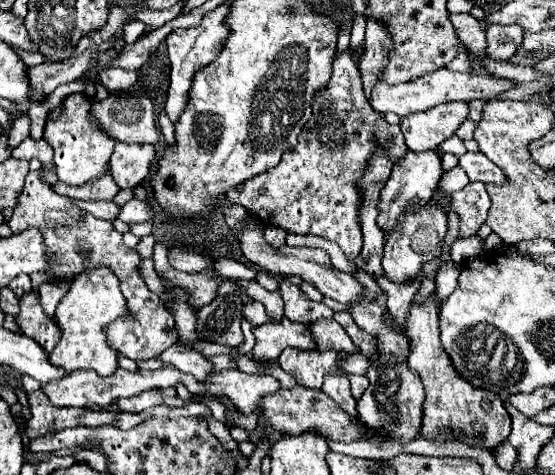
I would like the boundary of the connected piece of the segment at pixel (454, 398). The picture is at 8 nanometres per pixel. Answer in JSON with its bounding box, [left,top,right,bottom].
[405,292,511,450]

